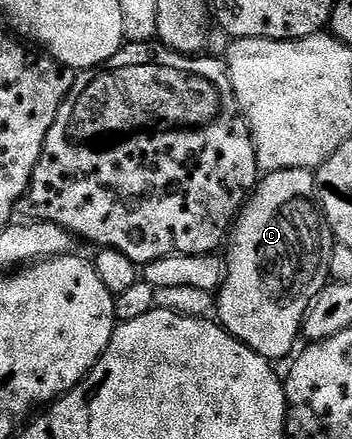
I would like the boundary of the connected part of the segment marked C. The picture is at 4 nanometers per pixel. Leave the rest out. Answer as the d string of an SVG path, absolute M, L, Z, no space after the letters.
M305 169L266 172L256 183L229 235L223 284L213 303L214 310L219 310L219 326L261 357L272 361L286 360L296 350L295 342L300 342L303 318L307 316L311 302L329 282L332 246L329 228L317 206L314 174Z

